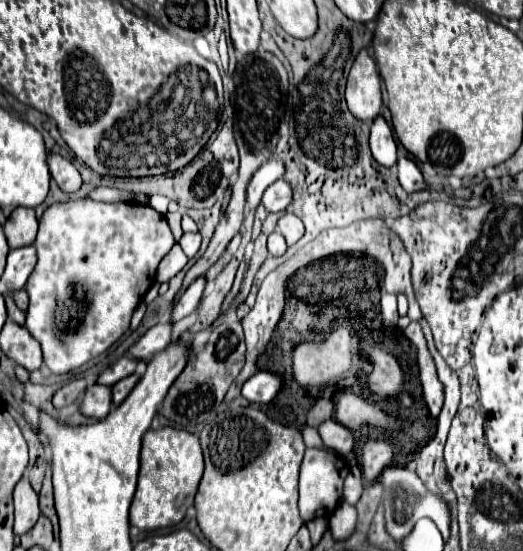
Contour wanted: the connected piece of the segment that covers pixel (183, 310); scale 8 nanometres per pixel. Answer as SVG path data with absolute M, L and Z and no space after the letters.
M199 277L195 279L179 297L179 301L175 301L173 311L171 311L171 323L179 323L181 319L185 319L187 315L193 313L193 309L197 307L201 295L203 295L203 287L205 287L205 279Z

